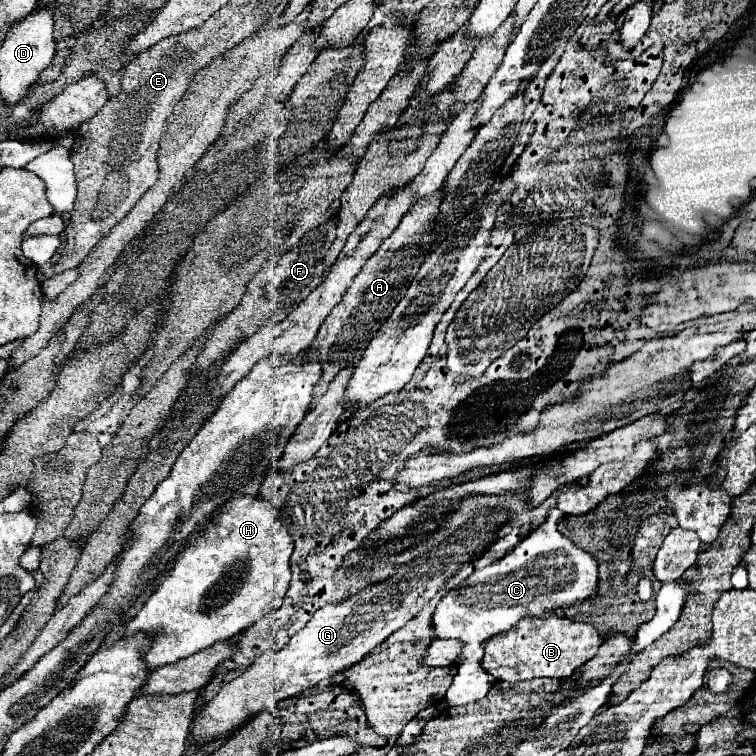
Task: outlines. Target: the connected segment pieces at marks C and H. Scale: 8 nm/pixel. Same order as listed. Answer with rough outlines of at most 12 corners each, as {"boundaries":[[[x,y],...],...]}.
{"boundaries":[[[546,521],[438,603],[440,639],[466,643],[448,707],[494,679],[482,641],[590,599],[598,565]],[[260,495],[228,501],[122,639],[148,671],[282,603],[294,541]]]}

